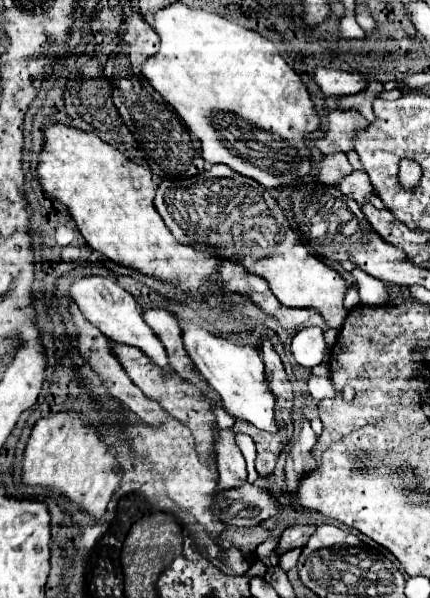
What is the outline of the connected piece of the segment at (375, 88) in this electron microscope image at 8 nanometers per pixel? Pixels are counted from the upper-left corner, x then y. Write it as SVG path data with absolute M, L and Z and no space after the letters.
M371 81L369 87L365 91L361 91L359 95L351 95L351 97L341 97L339 99L339 107L343 109L353 109L353 111L359 111L367 121L375 121L375 115L373 115L373 99L385 91L383 83L379 81Z

